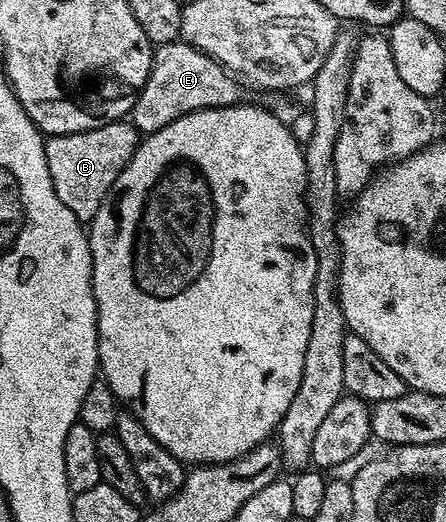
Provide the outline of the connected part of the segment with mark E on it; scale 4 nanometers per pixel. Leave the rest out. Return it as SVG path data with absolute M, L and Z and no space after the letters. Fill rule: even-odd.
M175 42L157 45L153 53L154 61L148 78L132 100L132 123L139 133L164 130L164 126L176 122L176 118L184 118L184 114L205 108L227 108L243 99L238 89L239 81L207 52L196 50L185 42Z

